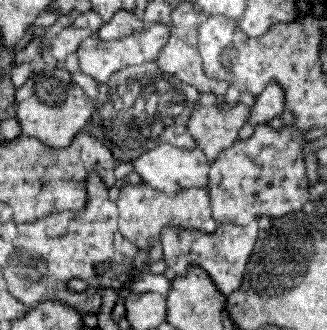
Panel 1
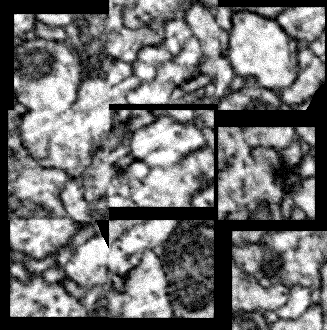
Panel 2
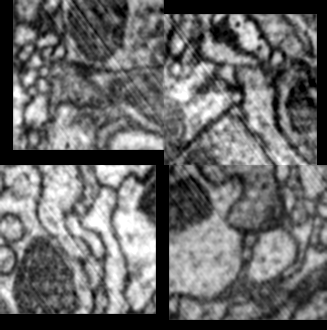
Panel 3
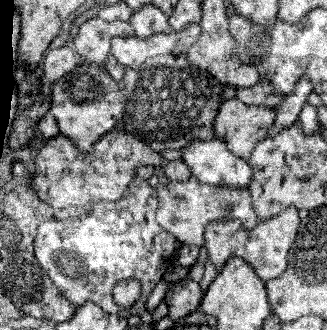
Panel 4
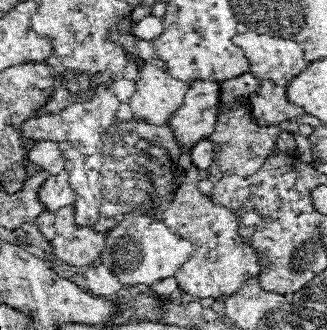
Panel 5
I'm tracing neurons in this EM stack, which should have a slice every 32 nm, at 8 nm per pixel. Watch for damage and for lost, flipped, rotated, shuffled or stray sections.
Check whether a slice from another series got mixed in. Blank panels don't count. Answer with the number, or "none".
3

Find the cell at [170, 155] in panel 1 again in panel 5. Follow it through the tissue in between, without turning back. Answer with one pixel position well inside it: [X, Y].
[196, 120]

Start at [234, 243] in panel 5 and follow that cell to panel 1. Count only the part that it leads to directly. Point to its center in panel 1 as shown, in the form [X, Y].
[37, 182]

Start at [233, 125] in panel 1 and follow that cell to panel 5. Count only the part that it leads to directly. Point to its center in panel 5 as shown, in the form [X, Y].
[158, 96]

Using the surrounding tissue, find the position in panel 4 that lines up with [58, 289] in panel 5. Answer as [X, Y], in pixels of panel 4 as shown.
[52, 21]

